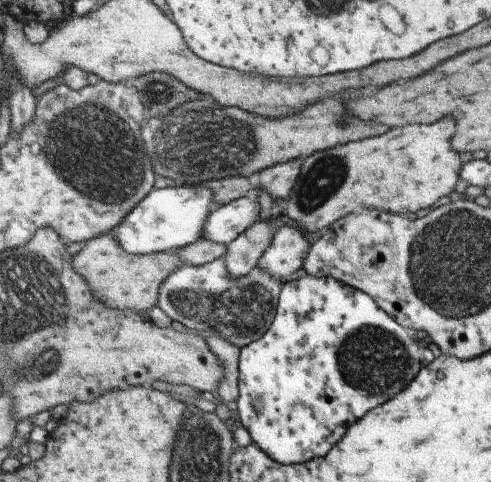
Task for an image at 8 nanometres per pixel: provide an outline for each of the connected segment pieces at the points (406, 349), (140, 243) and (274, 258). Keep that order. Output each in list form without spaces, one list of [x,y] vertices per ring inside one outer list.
[[[308,275],[284,283],[276,308],[276,316],[274,316],[268,332],[260,340],[256,340],[256,342],[241,348],[238,360],[239,378],[237,384],[239,397],[237,400],[237,410],[234,414],[239,416],[243,427],[248,430],[252,442],[259,446],[262,452],[266,452],[272,460],[276,460],[278,464],[304,464],[304,462],[310,462],[314,458],[326,456],[328,451],[332,450],[332,446],[338,444],[344,438],[348,426],[352,426],[356,421],[359,421],[374,406],[378,406],[378,404],[386,402],[388,398],[396,396],[414,378],[418,368],[422,368],[426,364],[423,350],[414,339],[408,336],[406,328],[400,326],[394,318],[388,316],[368,294],[345,285],[344,282],[334,278],[318,278],[318,276]]]
[[[203,185],[154,188],[144,200],[132,207],[132,212],[118,226],[114,226],[110,233],[118,240],[122,250],[132,254],[147,255],[180,250],[202,240],[202,228],[215,206],[212,190]]]
[[[278,227],[266,252],[258,260],[258,268],[268,272],[276,280],[288,280],[290,274],[303,267],[304,260],[312,248],[306,233],[299,227]]]

